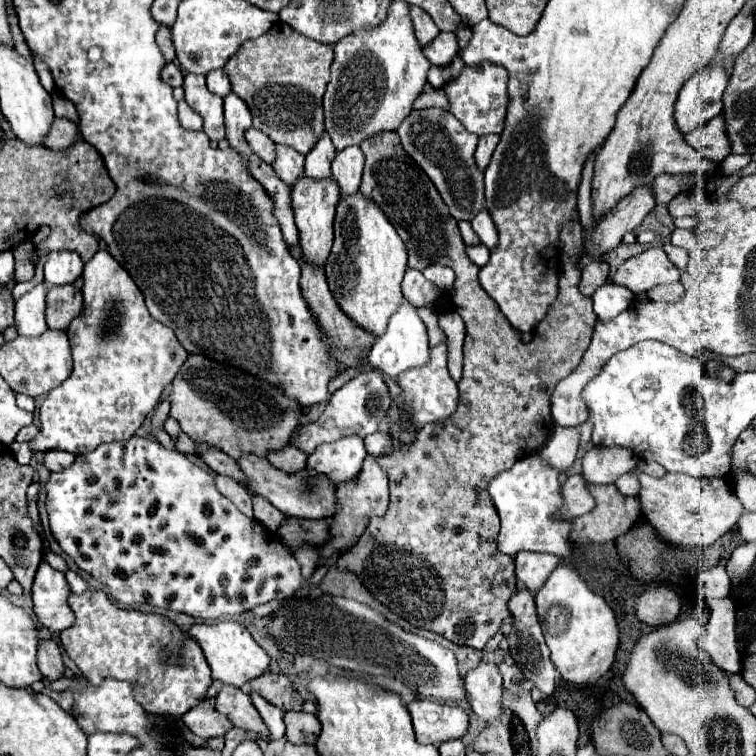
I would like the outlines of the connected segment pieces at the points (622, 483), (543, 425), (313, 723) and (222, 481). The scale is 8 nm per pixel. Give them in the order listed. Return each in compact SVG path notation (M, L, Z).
M631 471L625 473L623 477L619 477L619 481L617 481L615 485L617 485L617 489L619 489L623 495L639 495L639 489L641 489L639 479L637 479Z
M379 133L371 139L365 139L359 147L365 153L365 171L359 191L363 193L363 197L373 199L375 205L381 205L389 223L397 229L409 253L409 267L423 271L425 265L439 263L449 265L457 275L455 307L465 321L465 363L463 379L459 383L457 411L445 421L437 421L437 425L425 425L421 431L415 429L413 433L397 425L397 421L401 421L401 387L395 379L381 373L393 399L391 409L387 413L387 431L393 433L393 437L397 437L401 451L409 449L415 439L417 441L407 453L391 453L389 457L377 457L377 463L387 469L389 477L389 511L385 513L385 517L371 519L359 543L339 557L337 567L355 573L379 603L383 603L399 617L411 621L415 627L439 633L457 645L483 649L485 643L499 631L501 623L511 617L507 603L517 591L517 579L513 573L515 559L497 549L499 517L493 509L487 485L501 471L513 467L515 461L533 455L545 445L555 427L551 417L553 389L559 383L559 379L565 379L579 365L579 359L591 341L593 327L597 321L593 301L579 293L579 265L577 261L573 261L577 259L577 253L581 253L583 247L583 227L577 221L569 221L561 229L563 269L559 277L559 295L557 301L551 305L547 317L537 325L533 341L525 345L521 339L517 341L517 337L521 335L515 333L515 327L505 319L505 315L497 309L497 303L479 285L479 267L473 265L465 255L465 243L459 235L457 221L449 215L447 205L443 203L439 191L425 175L425 171L403 151L399 137L395 133Z
M287 711L283 721L287 725L287 739L295 745L315 743L321 733L319 719L305 711Z
M217 475L215 481L217 481L217 489L219 489L227 499L231 499L241 513L245 513L247 517L253 517L251 495L249 495L249 491L247 491L243 485L239 485L237 481L233 481L233 479L229 479L229 477L223 477L223 475Z

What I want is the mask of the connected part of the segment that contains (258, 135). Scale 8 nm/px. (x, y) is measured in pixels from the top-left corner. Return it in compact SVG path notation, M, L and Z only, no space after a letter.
M247 129L245 131L245 139L251 145L251 149L265 161L265 163L273 163L275 161L275 143L261 131L257 129Z

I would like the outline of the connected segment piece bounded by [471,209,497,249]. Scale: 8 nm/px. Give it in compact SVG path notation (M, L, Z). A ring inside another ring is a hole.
M483 209L483 211L471 221L471 225L473 225L475 233L479 235L481 243L485 243L489 249L493 249L493 247L497 245L497 229L495 229L495 225L493 225L487 209Z

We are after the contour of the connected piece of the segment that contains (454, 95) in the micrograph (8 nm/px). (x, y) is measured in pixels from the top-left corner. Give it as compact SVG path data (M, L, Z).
M483 61L481 65L463 67L463 71L445 85L445 95L449 97L449 111L465 125L469 133L475 135L489 135L489 133L501 133L505 125L505 113L507 113L507 81L509 73L501 65L493 65L489 61Z

